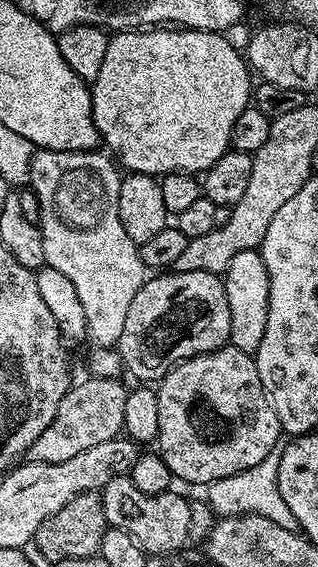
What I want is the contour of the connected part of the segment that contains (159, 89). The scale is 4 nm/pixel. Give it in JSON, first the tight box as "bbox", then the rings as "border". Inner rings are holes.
{"bbox":[89,27,253,178],"border":[[[147,27],[142,31],[119,31],[111,37],[109,47],[105,51],[105,63],[101,63],[101,71],[97,74],[97,79],[90,82],[89,85],[91,110],[93,111],[93,123],[97,127],[102,144],[108,145],[106,148],[110,150],[114,160],[124,170],[144,173],[157,178],[162,178],[168,173],[202,175],[207,172],[209,167],[213,167],[213,163],[217,163],[217,159],[221,159],[221,155],[225,155],[227,150],[231,148],[233,123],[237,123],[241,111],[249,108],[253,101],[253,73],[244,54],[240,50],[238,53],[225,38],[223,33],[206,33],[200,29],[180,29],[178,27]]]}

